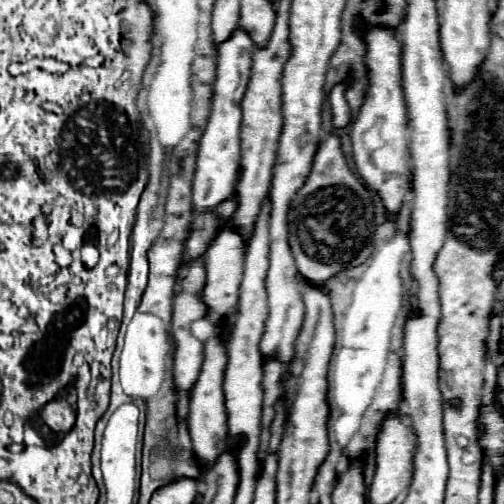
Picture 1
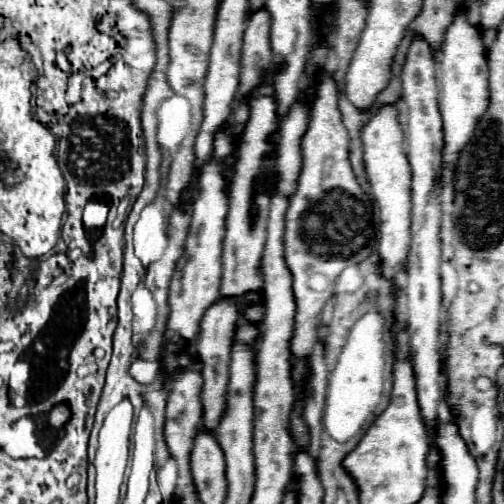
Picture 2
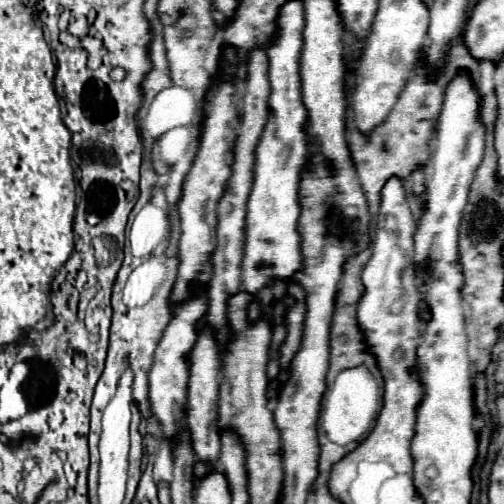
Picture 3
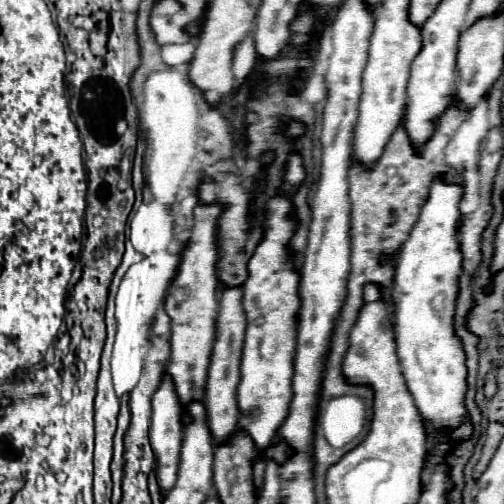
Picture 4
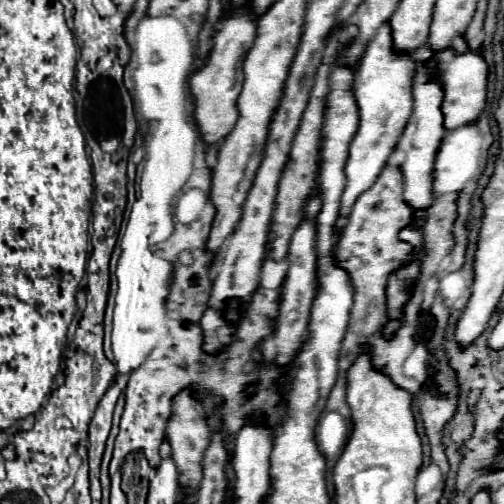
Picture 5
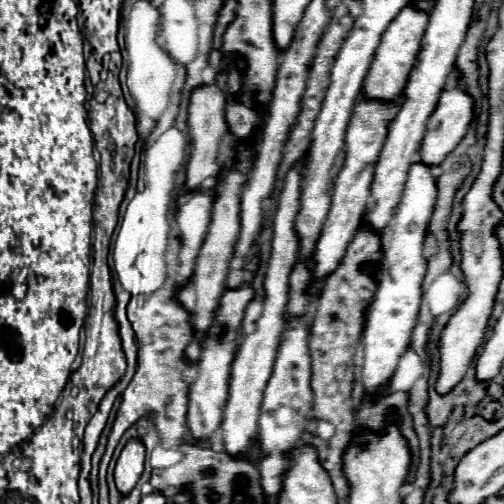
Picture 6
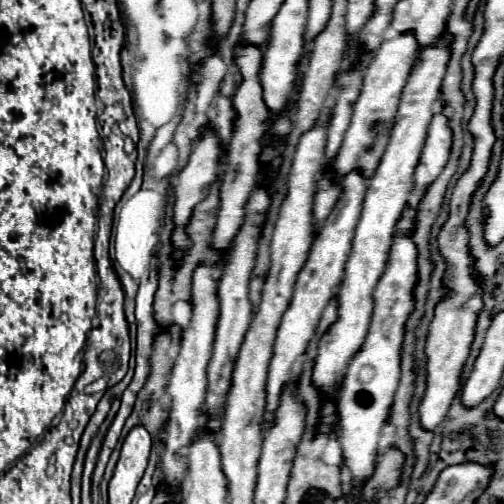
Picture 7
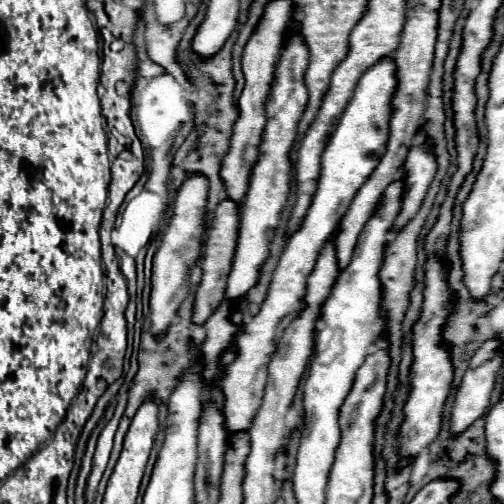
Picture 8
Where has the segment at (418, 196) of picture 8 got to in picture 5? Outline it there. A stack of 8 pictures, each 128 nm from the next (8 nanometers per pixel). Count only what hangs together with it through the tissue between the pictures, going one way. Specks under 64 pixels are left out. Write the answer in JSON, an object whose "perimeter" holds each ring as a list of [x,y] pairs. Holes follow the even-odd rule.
{"perimeter":[[[466,48],[462,52],[444,54],[444,126],[448,130],[470,124],[482,114],[488,96],[488,74],[490,68],[482,56],[482,48]]]}

